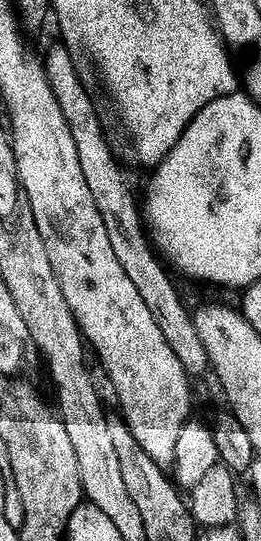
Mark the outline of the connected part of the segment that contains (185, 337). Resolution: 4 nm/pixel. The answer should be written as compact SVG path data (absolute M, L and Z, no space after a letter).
M60 43L51 45L47 54L44 53L46 78L61 107L62 115L65 116L70 135L73 136L81 172L84 173L89 192L92 193L94 204L97 205L101 220L104 221L109 244L112 245L112 251L116 254L116 259L120 261L125 276L128 276L129 280L136 285L141 300L148 305L149 312L153 313L154 322L161 329L161 334L165 336L174 355L181 361L183 370L186 371L188 377L195 378L210 369L208 354L205 352L201 338L196 334L195 321L190 311L187 312L184 304L179 300L179 294L163 268L164 263L149 243L140 207L138 210L126 182L123 181L121 170L101 130L93 102L84 84L81 83L75 62L65 46L67 44Z

